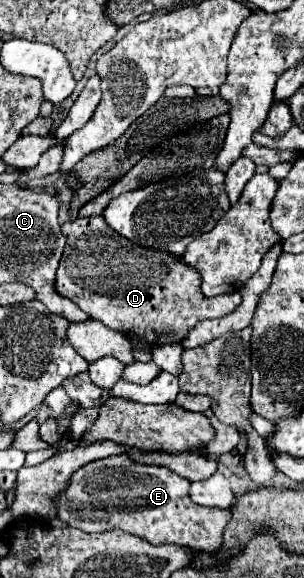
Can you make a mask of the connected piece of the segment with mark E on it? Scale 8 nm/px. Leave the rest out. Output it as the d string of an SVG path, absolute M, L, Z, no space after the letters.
M112 455L80 467L58 499L56 511L70 527L78 527L86 533L122 529L150 543L174 543L218 555L232 509L200 507L192 503L188 489L190 481L166 467L134 463L128 455Z

